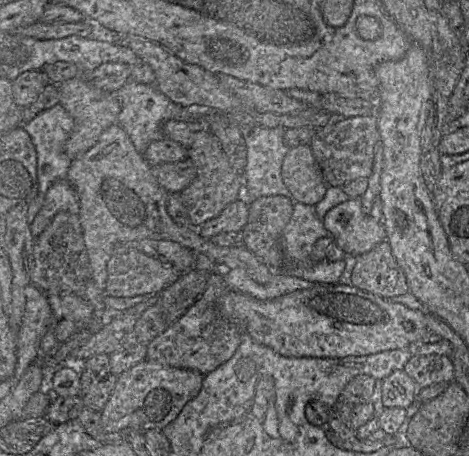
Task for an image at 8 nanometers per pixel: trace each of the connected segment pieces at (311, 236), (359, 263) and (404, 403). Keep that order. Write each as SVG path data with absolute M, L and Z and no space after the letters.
M328 186L324 197L314 206L308 206L300 202L293 203L293 214L284 228L281 238L281 248L285 258L284 273L314 284L339 284L338 281L345 269L348 256L344 255L342 259L335 262L328 262L325 259L312 261L311 253L317 240L330 236L330 233L324 228L322 223L325 214L348 199L349 197L343 192L341 187Z
M386 240L355 257L350 279L351 286L384 299L409 292L405 276Z
M396 370L382 380L381 401L384 409L407 409L417 400L419 389L404 371Z

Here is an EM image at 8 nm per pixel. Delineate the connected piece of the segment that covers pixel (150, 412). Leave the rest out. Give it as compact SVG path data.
M141 361L117 377L115 388L100 412L103 431L116 433L131 429L142 434L148 430L162 431L176 419L186 403L198 395L203 377L195 370Z

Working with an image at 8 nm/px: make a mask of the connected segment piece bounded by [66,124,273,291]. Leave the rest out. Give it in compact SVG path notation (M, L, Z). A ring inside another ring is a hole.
M118 124L104 130L93 147L71 162L66 179L76 191L79 199L79 216L84 244L92 277L100 290L105 291L106 289L107 264L114 249L142 239L172 241L189 249L194 254L204 254L216 265L215 272L221 274L225 270L241 268L252 280L261 285L268 283L273 276L271 270L243 245L235 244L231 247L219 247L213 244L210 239L203 238L197 228L177 225L167 212L166 191L157 181L154 168L146 162L143 154L136 150L127 133Z

